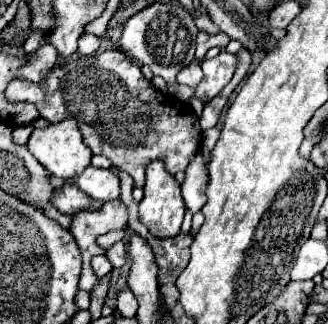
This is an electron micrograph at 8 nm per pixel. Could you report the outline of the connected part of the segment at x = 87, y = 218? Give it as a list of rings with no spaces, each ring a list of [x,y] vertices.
[[[120,199],[104,203],[98,211],[78,211],[76,215],[72,215],[70,233],[74,235],[82,253],[80,289],[92,291],[92,287],[98,283],[98,277],[92,273],[90,259],[94,255],[104,255],[104,249],[96,243],[96,239],[108,231],[124,229],[126,225],[128,225],[128,209]]]

